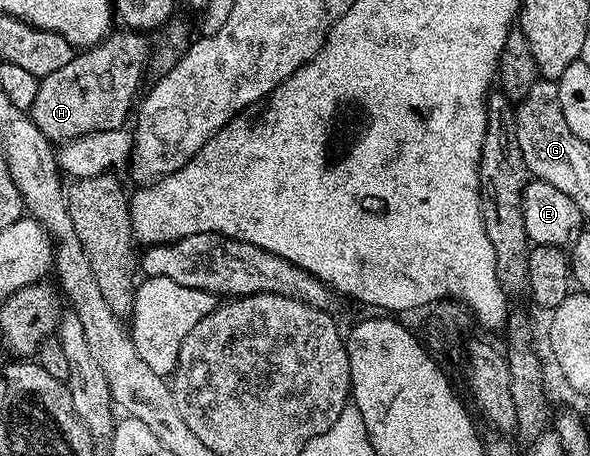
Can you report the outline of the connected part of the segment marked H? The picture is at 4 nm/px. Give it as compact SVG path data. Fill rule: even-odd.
M125 28L119 31L75 53L64 68L41 79L40 92L36 92L36 100L28 113L36 128L40 128L51 143L58 144L67 138L79 138L101 130L121 130L127 125L126 117L129 114L131 117L139 97L142 69L152 62L152 42L145 33Z

